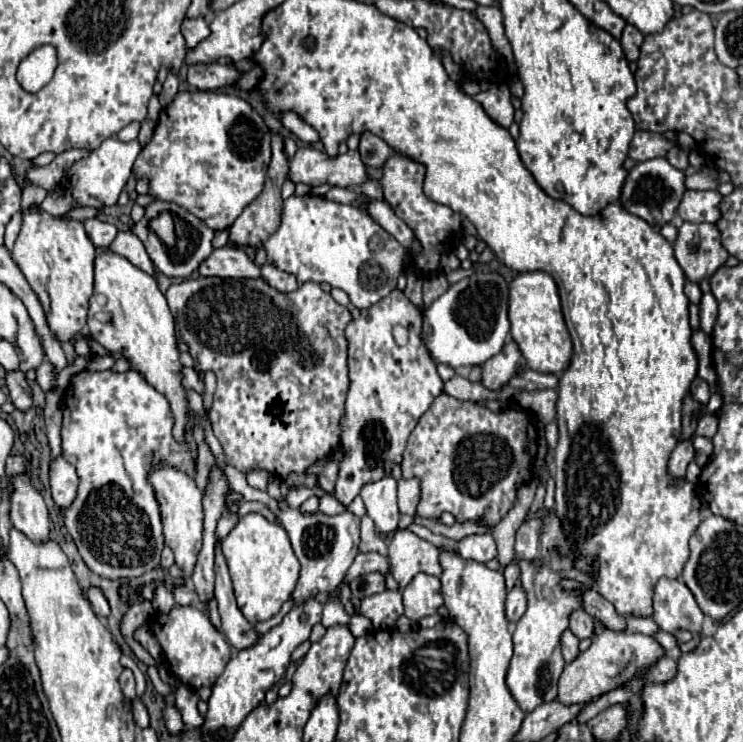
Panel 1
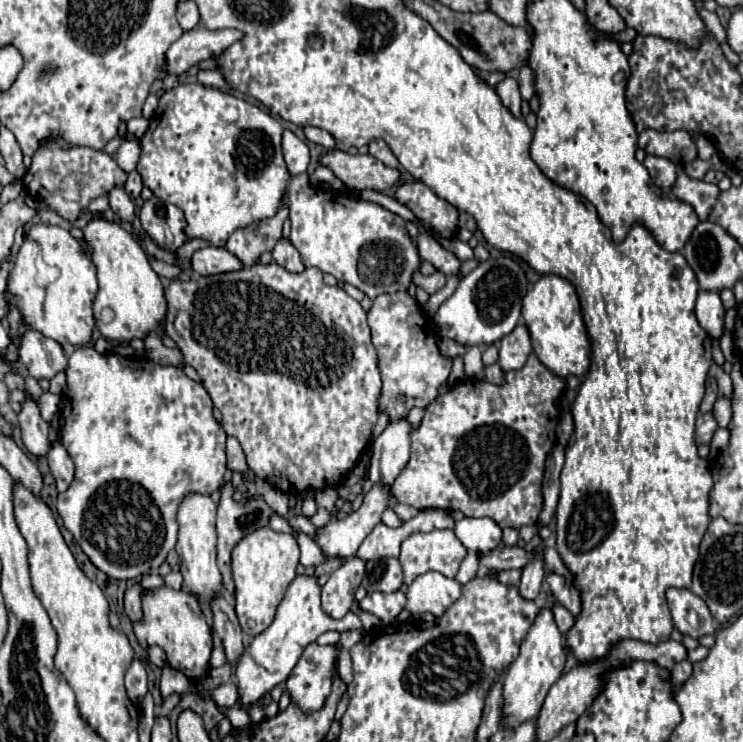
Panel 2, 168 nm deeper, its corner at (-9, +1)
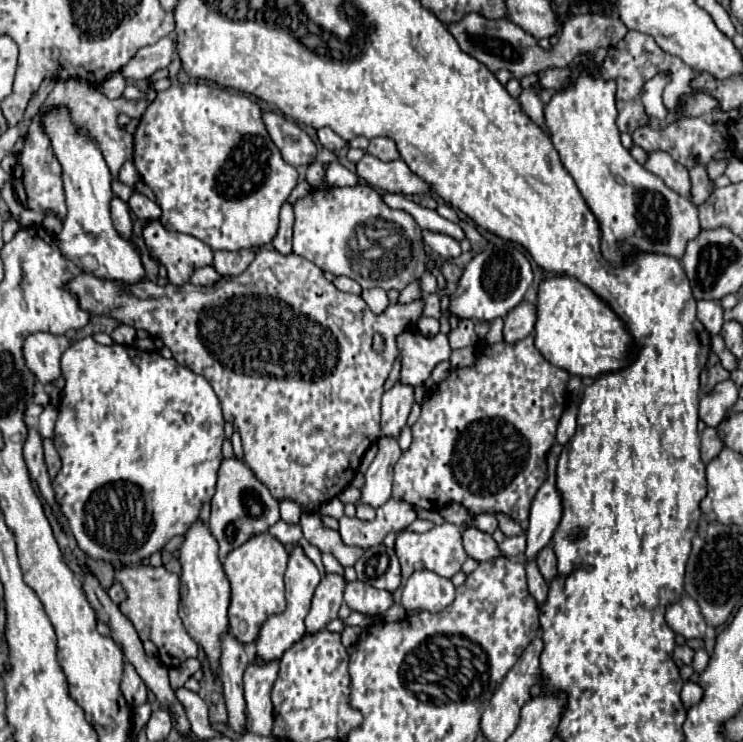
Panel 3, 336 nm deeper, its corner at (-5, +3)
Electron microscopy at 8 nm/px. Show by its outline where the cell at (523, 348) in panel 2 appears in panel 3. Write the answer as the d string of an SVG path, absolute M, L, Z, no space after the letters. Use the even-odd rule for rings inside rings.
M522 301L504 319L504 341L516 343L528 337L534 331L534 323L536 323L536 305Z

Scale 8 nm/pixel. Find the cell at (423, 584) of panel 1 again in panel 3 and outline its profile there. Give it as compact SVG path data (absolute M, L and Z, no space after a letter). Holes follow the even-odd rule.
M414 571L402 589L402 607L406 611L442 611L454 601L454 585L450 579L434 571Z

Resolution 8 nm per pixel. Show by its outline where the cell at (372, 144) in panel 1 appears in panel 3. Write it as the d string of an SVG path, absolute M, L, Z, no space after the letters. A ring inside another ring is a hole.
M376 137L376 139L370 139L370 147L368 147L368 153L378 157L380 161L394 161L394 159L400 159L400 153L396 149L396 143L388 137Z

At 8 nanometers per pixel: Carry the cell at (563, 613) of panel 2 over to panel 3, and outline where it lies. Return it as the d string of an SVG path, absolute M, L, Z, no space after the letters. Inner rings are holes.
M526 561L526 577L528 577L528 589L532 593L532 597L538 603L546 601L546 591L548 591L548 583L544 581L542 573L538 571L538 565L534 561Z

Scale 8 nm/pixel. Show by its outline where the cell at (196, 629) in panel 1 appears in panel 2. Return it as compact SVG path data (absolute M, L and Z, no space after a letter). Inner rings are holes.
M162 587L154 593L142 595L142 609L144 619L134 623L134 633L142 647L160 645L166 651L168 665L182 671L192 683L202 683L204 677L210 673L210 655L214 647L212 629L206 623L206 617L200 611L200 605L194 595L180 589L174 591L170 587Z

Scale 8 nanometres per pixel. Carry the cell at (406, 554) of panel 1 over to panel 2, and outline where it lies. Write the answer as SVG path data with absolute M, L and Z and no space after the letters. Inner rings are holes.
M448 529L412 533L402 541L400 553L404 583L410 585L418 575L428 571L438 571L446 577L456 577L464 555L464 545Z

